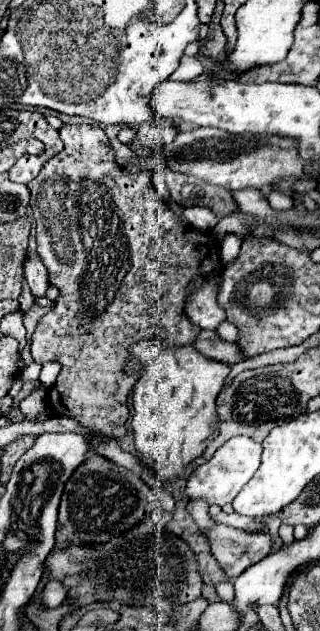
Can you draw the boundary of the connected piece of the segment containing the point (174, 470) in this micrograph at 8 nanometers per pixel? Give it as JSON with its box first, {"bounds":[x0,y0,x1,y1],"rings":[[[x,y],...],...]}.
{"bounds":[130,338,230,482],"rings":[[[146,338],[130,344],[130,364],[138,370],[138,380],[134,384],[134,442],[138,452],[144,458],[150,458],[148,462],[156,470],[156,476],[162,482],[168,482],[182,474],[184,466],[192,462],[196,456],[202,454],[202,450],[208,446],[208,442],[214,438],[216,432],[216,396],[224,386],[226,376],[230,374],[230,366],[222,364],[218,360],[210,360],[204,354],[196,352],[194,344],[184,346],[162,346],[156,338]]]}

